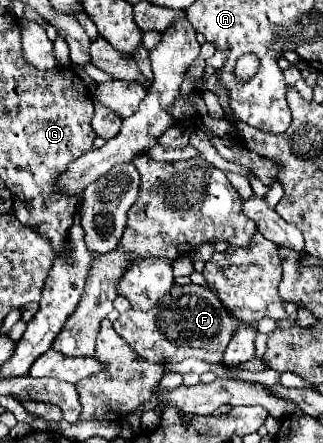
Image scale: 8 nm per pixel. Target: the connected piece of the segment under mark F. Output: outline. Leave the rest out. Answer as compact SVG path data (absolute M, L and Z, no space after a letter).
M175 283L151 311L143 313L129 309L115 321L117 335L125 339L125 343L137 353L137 357L159 365L179 363L189 357L201 359L209 365L221 365L221 353L225 353L225 347L237 327L239 323L227 313L223 303L205 287L193 283Z

